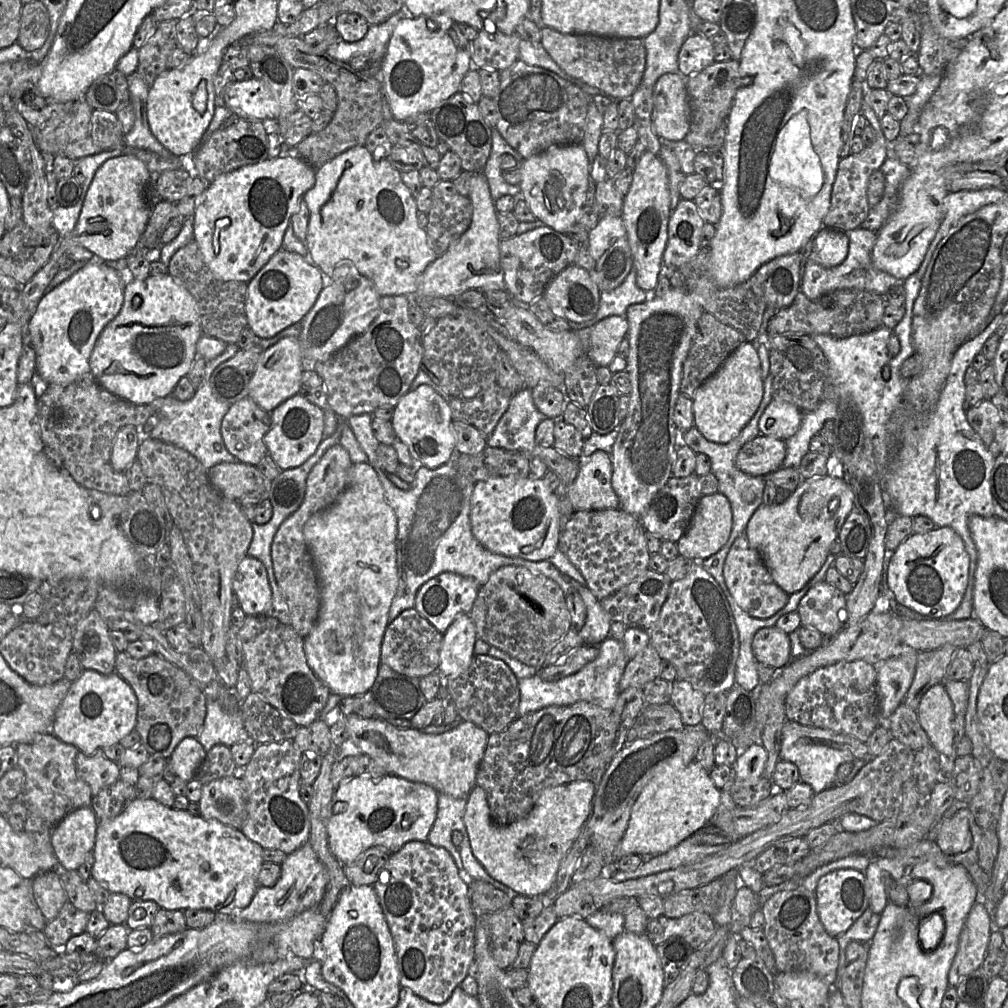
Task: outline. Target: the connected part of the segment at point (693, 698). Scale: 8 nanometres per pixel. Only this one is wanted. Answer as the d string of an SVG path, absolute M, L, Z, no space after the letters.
M675 680L672 683L670 703L678 710L685 726L701 723L705 695L690 682Z

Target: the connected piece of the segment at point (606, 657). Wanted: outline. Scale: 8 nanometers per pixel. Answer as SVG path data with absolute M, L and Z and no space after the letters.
M606 638L598 645L597 658L585 665L575 674L557 681L544 681L535 674L529 678L518 679L520 701L518 716L540 710L548 706L568 706L579 701L594 703L604 709L613 710L619 696L619 682L628 662L623 641Z

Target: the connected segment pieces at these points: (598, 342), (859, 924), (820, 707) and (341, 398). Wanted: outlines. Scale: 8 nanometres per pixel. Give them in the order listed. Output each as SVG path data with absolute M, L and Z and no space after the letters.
M609 316L601 320L592 327L588 356L597 366L608 367L628 330L625 316Z
M867 909L852 925L851 927L842 933L841 935L835 937L839 944L839 963L837 968L837 976L835 983L830 987L830 990L838 989L841 976L848 964L846 959L846 947L851 941L858 941L861 943L868 944L879 924L881 914L872 912Z
M862 660L819 668L803 677L787 695L784 702L786 719L849 735L865 743L879 724L877 674L878 666Z
M405 295L382 296L379 313L364 333L351 339L328 359L313 364L313 370L323 380L328 406L339 417L348 419L354 415L372 414L380 407L394 407L410 390L423 358L422 335L409 318L410 299Z

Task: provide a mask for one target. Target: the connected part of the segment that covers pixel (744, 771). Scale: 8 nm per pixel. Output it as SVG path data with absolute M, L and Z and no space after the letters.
M759 743L740 751L732 765L734 779L744 782L758 780L764 774L767 760L768 753Z

